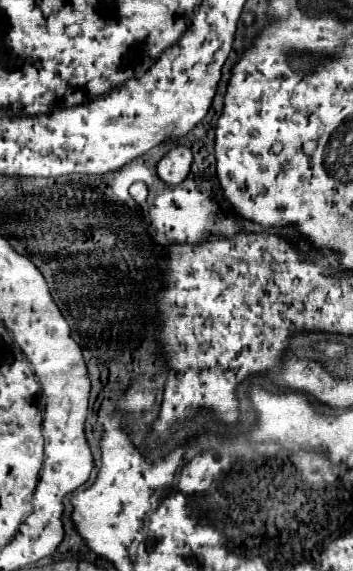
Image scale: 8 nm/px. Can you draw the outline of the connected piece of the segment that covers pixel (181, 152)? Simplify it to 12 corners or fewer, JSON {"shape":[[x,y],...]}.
{"shape":[[173,147],[157,163],[167,185],[189,175],[193,157],[187,147]]}

